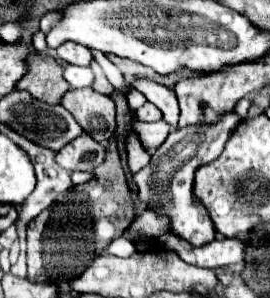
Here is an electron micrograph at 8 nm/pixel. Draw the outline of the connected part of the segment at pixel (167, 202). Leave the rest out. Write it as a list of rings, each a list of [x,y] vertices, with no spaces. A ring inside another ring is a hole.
[[[229,111],[227,115],[223,115],[223,119],[215,127],[213,125],[199,125],[199,127],[177,129],[177,131],[169,133],[165,143],[159,145],[157,151],[151,155],[149,165],[141,169],[141,171],[155,171],[155,187],[151,185],[149,187],[151,195],[145,197],[147,205],[151,209],[163,211],[171,221],[169,233],[185,239],[193,247],[203,247],[203,245],[211,243],[217,235],[215,225],[213,225],[207,209],[203,207],[203,203],[193,193],[195,171],[201,165],[207,165],[219,157],[219,153],[223,151],[227,139],[231,137],[231,133],[235,131],[235,125],[239,121],[241,119],[235,115],[235,111]]]

